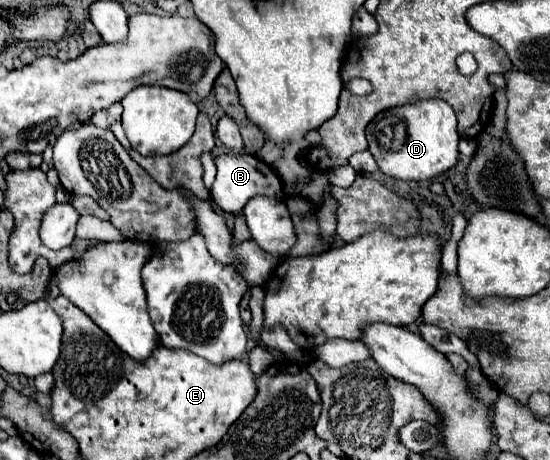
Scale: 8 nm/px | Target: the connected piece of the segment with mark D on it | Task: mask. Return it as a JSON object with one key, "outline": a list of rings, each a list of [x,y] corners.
{"outline":[[[426,99],[378,113],[366,127],[366,139],[380,171],[394,179],[424,181],[448,171],[458,159],[456,115],[442,99]]]}

